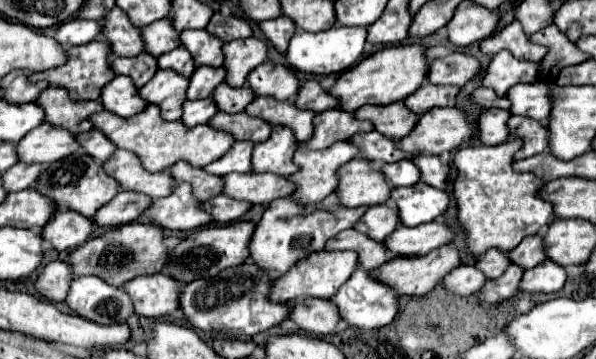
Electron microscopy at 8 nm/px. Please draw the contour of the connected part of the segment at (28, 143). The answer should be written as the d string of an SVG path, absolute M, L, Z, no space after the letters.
M42 123L38 131L30 131L22 143L18 143L18 157L24 163L52 163L72 155L80 149L76 135L64 127Z

